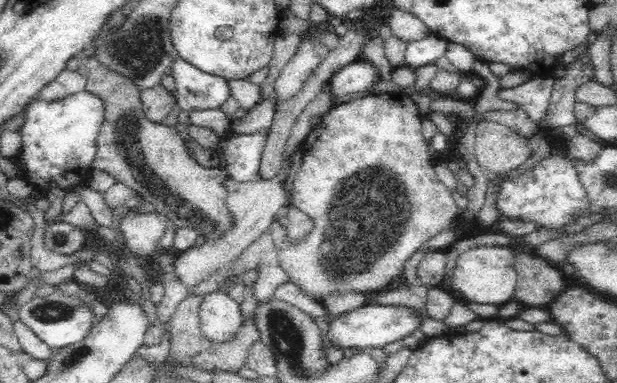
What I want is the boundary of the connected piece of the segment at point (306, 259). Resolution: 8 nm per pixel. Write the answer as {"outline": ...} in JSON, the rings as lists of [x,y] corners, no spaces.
{"outline":[[[365,92],[362,96],[354,96],[342,103],[336,103],[328,113],[324,114],[320,123],[316,124],[311,132],[303,141],[302,147],[302,163],[298,167],[298,171],[294,173],[294,183],[292,187],[293,205],[296,208],[310,213],[314,218],[314,228],[306,233],[304,238],[292,238],[292,234],[288,232],[287,227],[282,227],[278,222],[278,217],[271,222],[269,233],[274,241],[278,262],[288,274],[290,280],[296,282],[304,292],[324,299],[335,290],[346,290],[347,288],[356,288],[364,294],[368,294],[373,290],[384,288],[394,281],[398,281],[403,276],[404,263],[414,255],[424,243],[427,243],[435,234],[442,229],[447,228],[453,219],[456,219],[462,213],[458,210],[452,192],[446,187],[443,181],[435,172],[434,161],[430,157],[431,149],[428,147],[424,135],[422,134],[422,118],[423,115],[419,111],[419,106],[414,98],[407,96],[401,92],[373,93]]]}

